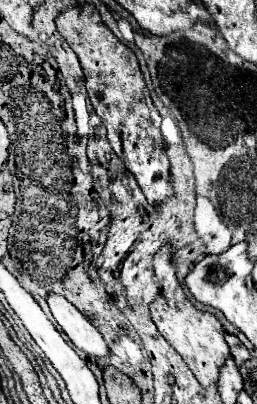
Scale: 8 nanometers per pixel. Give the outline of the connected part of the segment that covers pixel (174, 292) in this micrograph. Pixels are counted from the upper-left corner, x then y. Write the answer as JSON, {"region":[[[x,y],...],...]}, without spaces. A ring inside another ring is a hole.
{"region":[[[168,246],[160,248],[152,258],[152,268],[154,268],[154,276],[160,282],[160,298],[156,298],[150,304],[152,320],[154,320],[156,328],[160,330],[160,334],[168,340],[168,344],[184,358],[188,368],[194,372],[196,380],[204,388],[208,388],[210,384],[214,384],[218,380],[220,366],[230,356],[228,344],[224,340],[226,332],[224,332],[220,320],[212,312],[202,312],[202,310],[194,308],[194,304],[186,298],[184,290],[180,288],[180,284],[176,280],[176,268],[172,264],[172,248],[168,248]]]}

